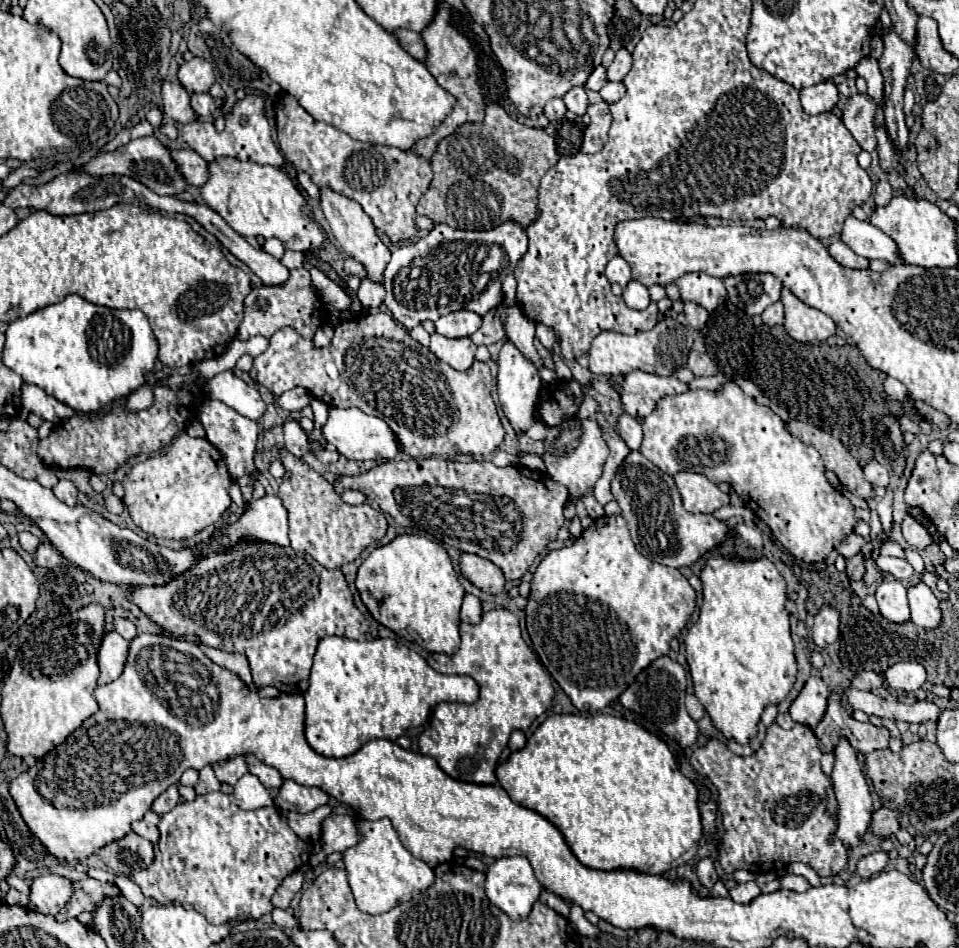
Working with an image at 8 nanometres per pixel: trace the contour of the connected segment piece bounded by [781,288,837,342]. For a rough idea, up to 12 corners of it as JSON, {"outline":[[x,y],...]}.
{"outline":[[781,290],[785,330],[797,342],[835,336],[831,316]]}

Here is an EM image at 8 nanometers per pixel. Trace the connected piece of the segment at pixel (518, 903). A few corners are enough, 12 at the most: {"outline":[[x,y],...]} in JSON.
{"outline":[[499,858],[485,894],[511,920],[525,920],[541,894],[529,860]]}

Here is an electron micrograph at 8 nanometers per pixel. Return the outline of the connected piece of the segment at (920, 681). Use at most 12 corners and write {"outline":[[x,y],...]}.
{"outline":[[897,662],[885,670],[889,688],[917,692],[925,684],[919,662]]}

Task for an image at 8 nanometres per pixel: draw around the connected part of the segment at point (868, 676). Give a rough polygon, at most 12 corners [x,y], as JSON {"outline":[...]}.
{"outline":[[859,672],[851,686],[859,690],[877,690],[883,680],[875,672]]}

